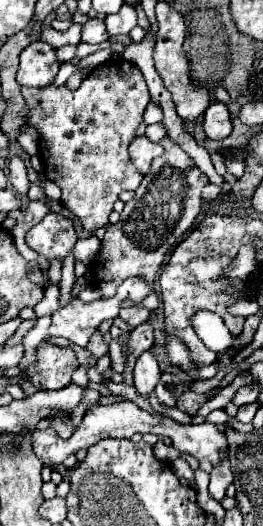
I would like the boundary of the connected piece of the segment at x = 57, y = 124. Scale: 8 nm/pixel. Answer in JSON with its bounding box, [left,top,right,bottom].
[22,59,150,231]

